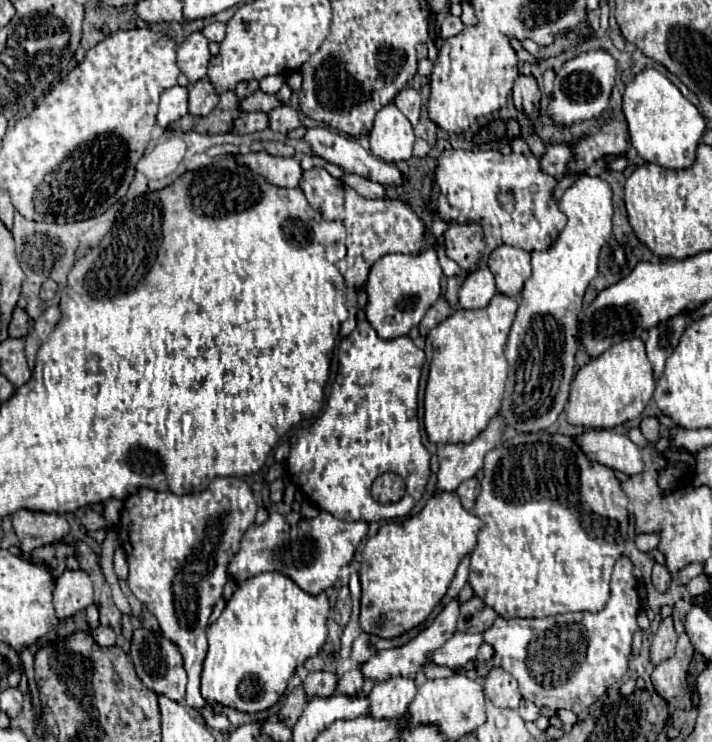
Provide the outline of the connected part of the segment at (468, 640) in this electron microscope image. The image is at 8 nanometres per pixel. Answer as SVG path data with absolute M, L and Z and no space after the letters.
M455 632L439 650L429 652L427 660L437 666L459 668L459 666L465 666L469 660L475 660L477 648L481 642L483 642L481 634Z

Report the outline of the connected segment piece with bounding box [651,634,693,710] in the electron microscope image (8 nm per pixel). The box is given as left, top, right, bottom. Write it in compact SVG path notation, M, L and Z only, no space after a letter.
M681 634L675 654L669 660L657 664L651 674L651 682L657 694L665 698L665 702L673 708L689 710L693 706L691 696L687 692L687 670L691 658L693 658L691 640L687 634Z

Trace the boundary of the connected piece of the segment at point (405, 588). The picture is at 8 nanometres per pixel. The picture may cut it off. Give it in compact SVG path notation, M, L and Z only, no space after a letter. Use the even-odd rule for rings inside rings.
M437 492L419 514L385 522L363 548L361 628L381 638L395 638L419 626L445 596L461 558L473 552L481 526L483 522L461 506L455 492Z

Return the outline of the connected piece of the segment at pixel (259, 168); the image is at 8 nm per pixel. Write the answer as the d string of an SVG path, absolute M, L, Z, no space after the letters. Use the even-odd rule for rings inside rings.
M249 152L249 154L237 154L235 160L243 166L251 168L255 174L263 176L273 186L295 188L303 174L299 158L295 158L295 156L279 158L279 156L271 156L265 152Z

